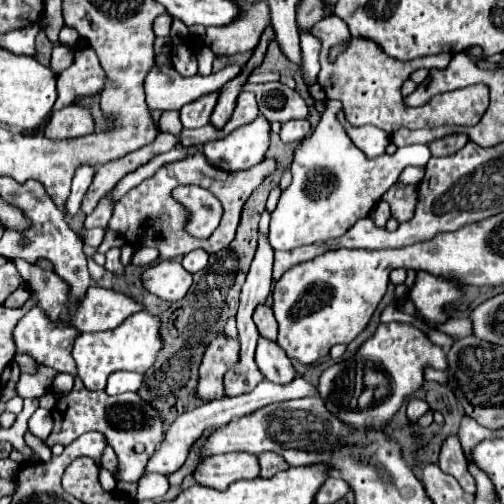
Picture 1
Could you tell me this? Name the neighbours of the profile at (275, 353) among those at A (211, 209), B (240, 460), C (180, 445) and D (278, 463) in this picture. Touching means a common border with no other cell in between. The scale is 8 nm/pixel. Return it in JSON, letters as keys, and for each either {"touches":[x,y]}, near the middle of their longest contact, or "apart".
{"A":"apart","B":"apart","C":{"touches":[280,383]},"D":"apart"}

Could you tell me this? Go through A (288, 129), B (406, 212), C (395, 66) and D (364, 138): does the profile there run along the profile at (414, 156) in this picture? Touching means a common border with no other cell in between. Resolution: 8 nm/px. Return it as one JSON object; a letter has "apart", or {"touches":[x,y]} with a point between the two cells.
{"A":{"touches":[304,136]},"B":{"touches":[387,189]},"C":{"touches":[337,100]},"D":{"touches":[351,138]}}

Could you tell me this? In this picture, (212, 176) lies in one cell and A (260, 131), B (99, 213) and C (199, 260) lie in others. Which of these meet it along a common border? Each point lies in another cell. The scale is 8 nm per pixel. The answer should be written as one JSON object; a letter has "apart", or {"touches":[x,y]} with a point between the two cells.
{"A":{"touches":[228,170]},"B":{"touches":[111,215]},"C":{"touches":[196,248]}}

